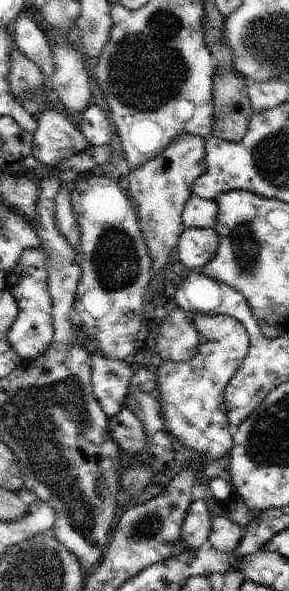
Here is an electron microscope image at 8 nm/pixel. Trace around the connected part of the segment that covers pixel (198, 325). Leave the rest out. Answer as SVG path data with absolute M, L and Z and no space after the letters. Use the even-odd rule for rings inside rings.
M192 315L193 325L199 333L199 347L193 359L183 362L165 361L160 364L157 371L157 381L160 389L161 419L165 423L165 429L169 432L162 432L165 438L176 438L179 444L183 443L185 447L193 449L201 457L209 459L219 459L226 456L233 443L233 434L236 428L229 423L227 411L224 403L224 391L227 383L247 355L251 345L249 334L242 323L239 323L235 317L228 315Z

